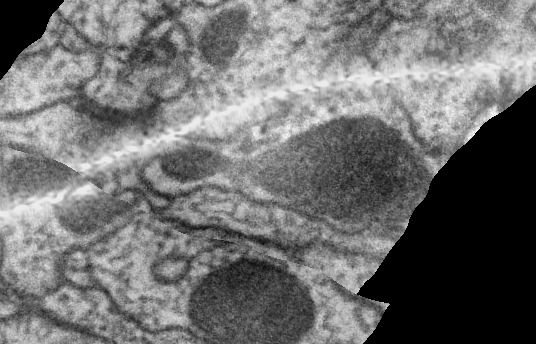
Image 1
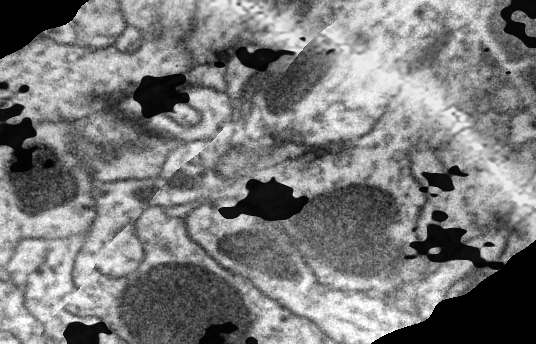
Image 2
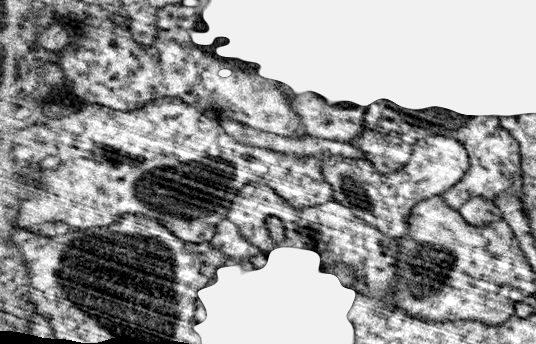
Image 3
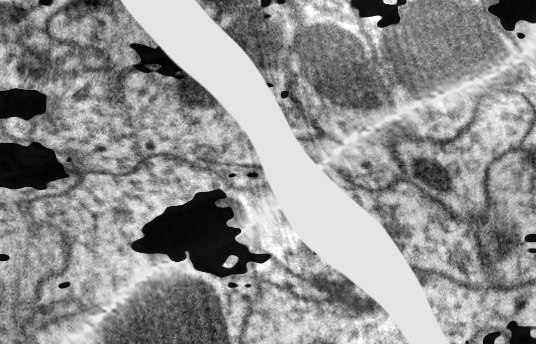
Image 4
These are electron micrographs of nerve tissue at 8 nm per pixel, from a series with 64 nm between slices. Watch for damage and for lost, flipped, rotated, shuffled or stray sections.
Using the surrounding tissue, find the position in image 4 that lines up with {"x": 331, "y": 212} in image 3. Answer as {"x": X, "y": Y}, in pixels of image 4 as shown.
{"x": 400, "y": 189}

